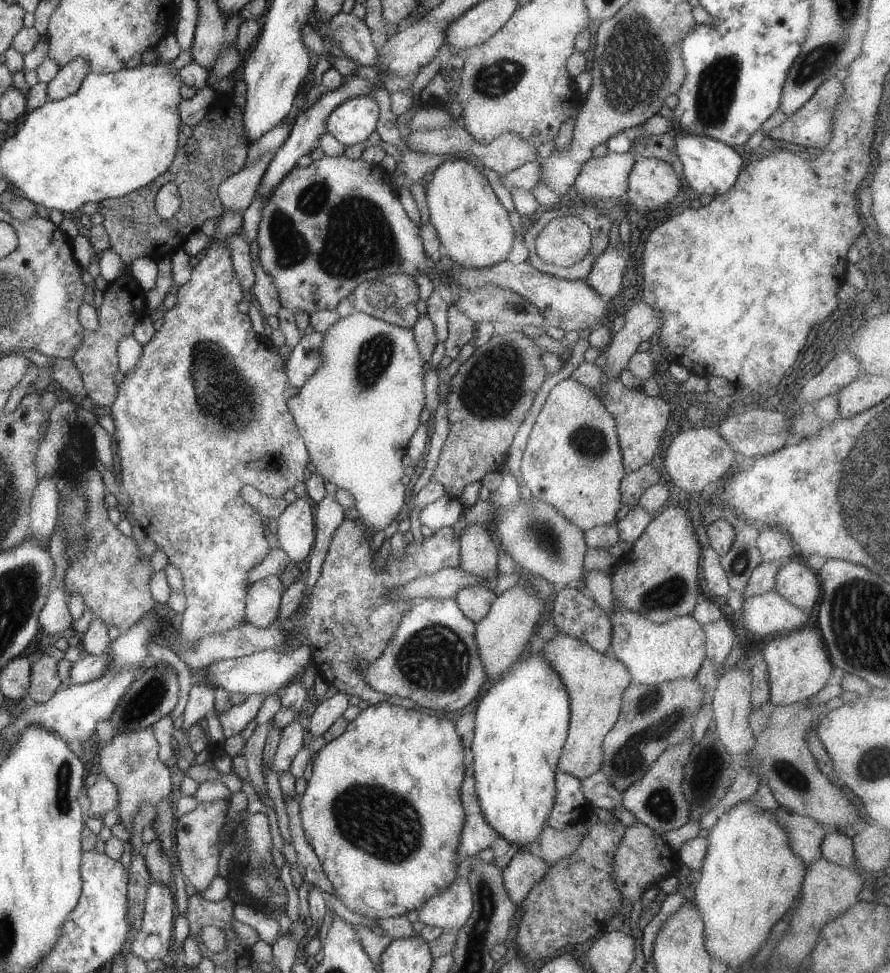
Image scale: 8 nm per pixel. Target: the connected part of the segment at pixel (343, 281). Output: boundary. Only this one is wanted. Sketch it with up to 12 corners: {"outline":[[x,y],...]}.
{"outline":[[378,164],[295,165],[258,260],[280,306],[333,311],[362,282],[429,276]]}

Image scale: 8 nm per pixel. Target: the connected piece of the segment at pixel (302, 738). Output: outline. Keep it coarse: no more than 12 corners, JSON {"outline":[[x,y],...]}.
{"outline":[[296,716],[280,732],[273,771],[288,770],[306,745],[307,730]]}

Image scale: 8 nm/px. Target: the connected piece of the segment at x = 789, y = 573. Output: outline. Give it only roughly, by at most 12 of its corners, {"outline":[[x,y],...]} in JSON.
{"outline":[[795,556],[776,572],[773,590],[804,612],[819,598],[816,572]]}

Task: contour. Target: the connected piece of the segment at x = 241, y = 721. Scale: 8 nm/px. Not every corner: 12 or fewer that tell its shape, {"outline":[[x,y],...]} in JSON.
{"outline":[[251,693],[217,715],[225,738],[239,734],[266,694]]}

